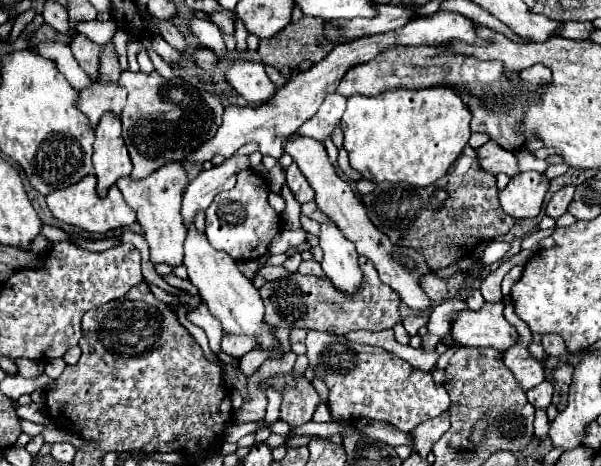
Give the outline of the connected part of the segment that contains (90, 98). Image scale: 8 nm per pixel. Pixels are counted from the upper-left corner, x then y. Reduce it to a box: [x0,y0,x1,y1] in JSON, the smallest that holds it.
[76,81,126,127]

